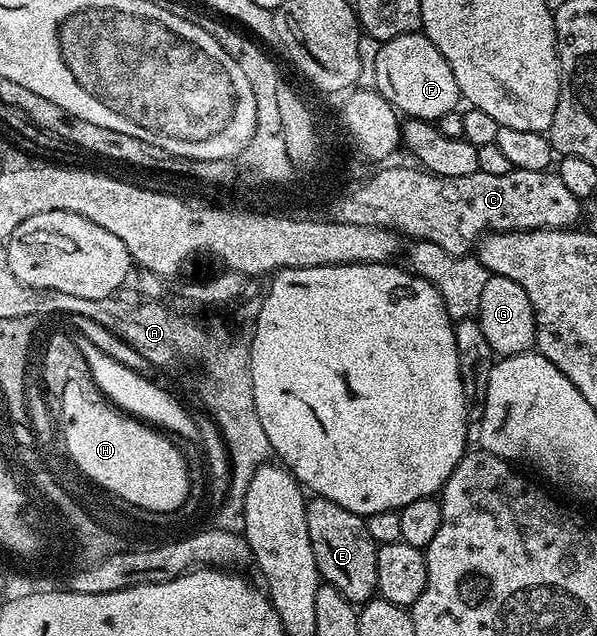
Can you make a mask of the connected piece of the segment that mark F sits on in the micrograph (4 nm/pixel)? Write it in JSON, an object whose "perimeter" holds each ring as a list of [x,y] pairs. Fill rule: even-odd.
{"perimeter":[[[413,31],[392,37],[377,49],[373,86],[394,106],[395,111],[411,119],[436,121],[459,106],[460,92],[456,77],[452,77],[452,69],[448,61],[444,61],[444,53],[432,45],[425,33]]]}

